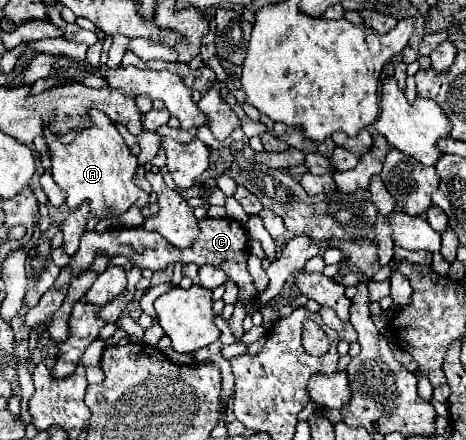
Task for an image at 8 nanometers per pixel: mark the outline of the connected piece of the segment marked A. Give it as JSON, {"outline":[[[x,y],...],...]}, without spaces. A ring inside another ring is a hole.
{"outline":[[[92,109],[88,111],[90,127],[82,129],[80,135],[64,145],[60,143],[60,135],[54,133],[50,127],[46,127],[44,137],[48,141],[50,149],[50,161],[52,161],[52,177],[54,181],[64,189],[66,204],[70,209],[76,209],[84,201],[90,201],[90,215],[104,219],[108,215],[108,209],[114,215],[120,215],[130,209],[130,205],[148,205],[148,195],[132,181],[138,163],[136,157],[128,151],[122,135],[116,131],[116,127],[102,115],[102,111]]]}

